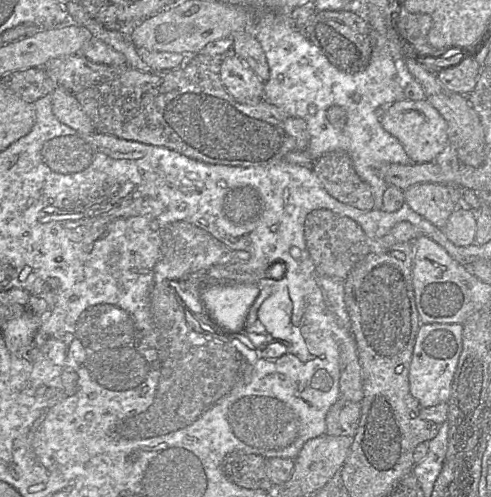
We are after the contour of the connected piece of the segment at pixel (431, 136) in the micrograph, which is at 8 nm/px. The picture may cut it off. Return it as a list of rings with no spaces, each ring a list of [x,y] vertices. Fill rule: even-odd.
[[[425,99],[398,100],[387,107],[384,116],[379,121],[383,129],[401,143],[412,163],[433,162],[448,143],[446,121]]]

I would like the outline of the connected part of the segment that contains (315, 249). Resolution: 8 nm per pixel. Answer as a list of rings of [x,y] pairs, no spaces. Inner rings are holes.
[[[326,209],[314,210],[308,214],[304,236],[316,268],[331,278],[345,280],[351,270],[373,250],[373,242],[354,220]]]

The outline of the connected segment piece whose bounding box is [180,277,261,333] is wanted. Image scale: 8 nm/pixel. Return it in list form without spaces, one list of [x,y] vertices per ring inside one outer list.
[[[205,278],[187,279],[185,283],[180,285],[181,292],[188,293],[190,290],[197,289],[199,299],[203,301],[200,303],[208,311],[210,319],[225,328],[224,330],[230,330],[234,333],[242,332],[248,311],[259,296],[261,287],[258,284],[246,283],[216,283],[210,286],[210,283],[204,280]]]

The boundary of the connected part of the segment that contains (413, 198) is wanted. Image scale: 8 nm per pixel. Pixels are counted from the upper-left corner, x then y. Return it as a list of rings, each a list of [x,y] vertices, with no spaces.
[[[435,183],[415,184],[404,190],[405,203],[432,225],[443,229],[456,209],[448,186]]]

